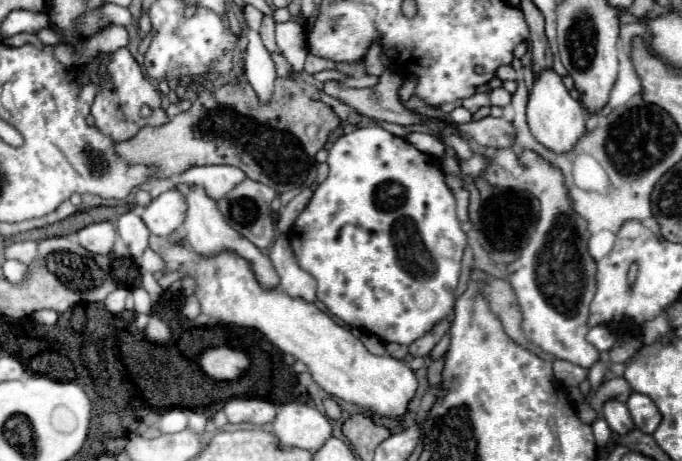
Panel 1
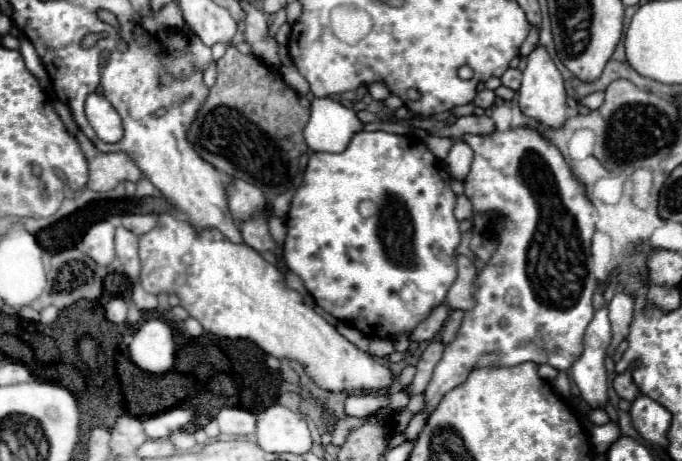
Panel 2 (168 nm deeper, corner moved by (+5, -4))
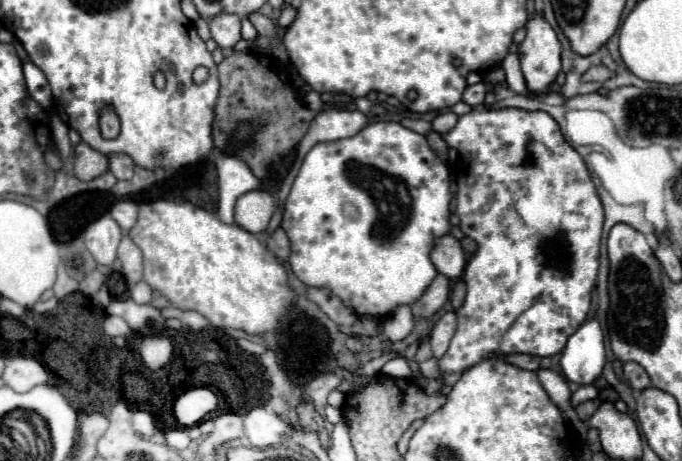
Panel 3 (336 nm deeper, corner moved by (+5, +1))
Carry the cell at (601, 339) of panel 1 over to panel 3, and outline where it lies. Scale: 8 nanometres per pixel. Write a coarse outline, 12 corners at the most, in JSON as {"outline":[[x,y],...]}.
{"outline":[[597,319],[567,341],[563,375],[591,385],[605,367],[603,331]]}

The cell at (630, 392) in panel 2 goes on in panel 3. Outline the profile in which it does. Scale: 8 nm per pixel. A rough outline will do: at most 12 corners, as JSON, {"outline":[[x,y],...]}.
{"outline":[[635,361],[623,365],[623,375],[637,391],[651,385],[647,371]]}

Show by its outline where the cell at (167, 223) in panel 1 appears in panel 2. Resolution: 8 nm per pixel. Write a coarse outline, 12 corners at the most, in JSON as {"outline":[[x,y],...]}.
{"outline":[[127,214],[121,224],[137,236],[153,230],[159,214]]}

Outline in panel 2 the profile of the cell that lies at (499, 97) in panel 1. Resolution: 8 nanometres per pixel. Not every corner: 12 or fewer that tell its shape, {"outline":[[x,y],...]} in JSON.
{"outline":[[483,90],[475,96],[473,104],[491,108],[495,104],[495,92]]}

